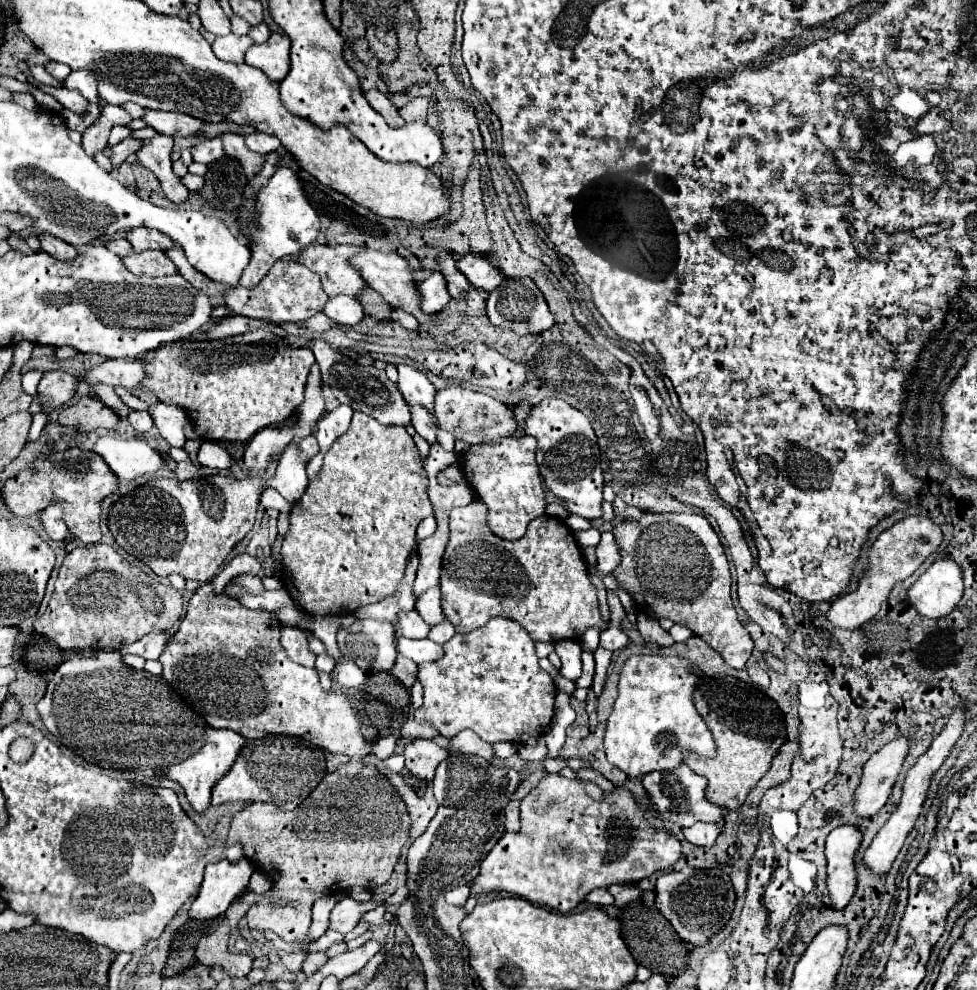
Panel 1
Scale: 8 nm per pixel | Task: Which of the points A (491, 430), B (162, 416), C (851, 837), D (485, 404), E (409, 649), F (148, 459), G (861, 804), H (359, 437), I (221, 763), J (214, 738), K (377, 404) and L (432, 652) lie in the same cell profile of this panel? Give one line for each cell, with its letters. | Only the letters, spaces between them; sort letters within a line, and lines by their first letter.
A D
B
C
E L
F
G
H
I J
K

